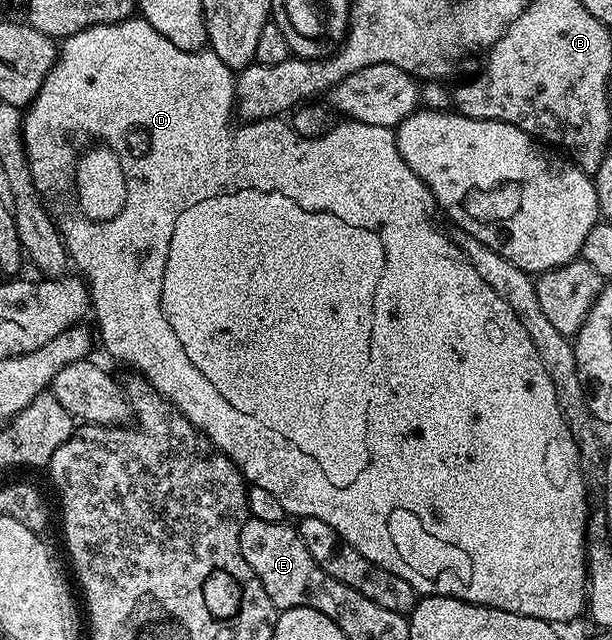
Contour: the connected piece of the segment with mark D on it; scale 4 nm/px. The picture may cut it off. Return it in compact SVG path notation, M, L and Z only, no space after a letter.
M134 16L134 17L131 17L131 18L128 18L128 19L127 19L127 20L123 20L123 21L122 21L122 22L116 22L116 23L115 23L115 24L103 24L103 25L102 25L102 26L92 26L92 27L91 27L91 28L87 28L87 29L86 29L86 30L84 30L84 31L83 31L83 32L75 32L75 33L74 33L74 34L72 34L72 36L71 36L71 37L69 37L69 38L67 38L67 39L64 39L64 41L62 41L62 42L61 42L61 43L60 43L60 46L59 46L59 49L58 49L58 51L57 51L57 60L56 60L56 62L54 62L54 63L53 63L53 66L52 66L52 68L50 68L50 69L49 69L49 71L48 71L48 72L47 72L47 80L43 80L43 88L39 88L39 92L38 92L38 93L37 93L37 98L36 98L36 99L35 99L35 100L34 100L34 102L31 102L31 103L29 103L29 105L28 105L28 107L27 107L27 109L26 109L26 110L25 110L25 111L24 111L24 114L23 114L23 125L22 125L22 128L21 128L21 135L22 135L22 136L24 136L24 137L25 137L25 155L26 155L26 156L27 156L27 160L28 160L28 161L29 161L29 171L30 171L30 172L31 172L31 176L32 176L32 177L33 177L33 183L35 183L35 185L36 185L36 186L37 186L37 188L38 188L38 191L40 191L40 193L41 193L41 194L42 194L42 195L44 195L44 197L45 197L45 198L46 198L46 199L47 199L47 209L48 209L48 211L49 211L49 213L50 213L50 214L52 214L52 216L53 216L53 221L54 221L54 222L56 222L56 224L57 224L57 228L58 228L58 230L60 230L60 231L61 231L61 238L62 238L62 239L63 239L63 241L64 241L64 242L65 242L65 249L66 249L66 250L68 250L68 251L69 251L69 260L70 260L70 263L72 263L72 265L73 265L73 266L74 266L74 267L76 267L76 266L78 266L78 268L79 268L79 269L81 269L81 270L82 270L82 271L81 271L81 270L78 270L78 271L80 271L80 273L81 273L81 274L82 274L82 275L83 275L83 277L84 277L84 280L85 280L85 285L86 285L86 286L88 286L88 287L89 287L89 301L90 301L90 303L91 303L91 314L92 314L92 317L94 317L94 316L95 316L95 317L97 317L97 330L98 330L98 331L97 331L97 330L96 330L96 333L97 333L97 334L98 334L98 335L99 335L99 342L100 342L100 345L101 345L101 342L102 342L102 344L103 344L103 345L105 345L105 350L106 350L106 352L107 352L107 353L109 353L109 354L110 354L110 356L111 356L111 357L113 357L113 358L114 358L114 360L115 360L115 361L117 361L117 362L122 362L122 364L123 364L123 365L125 365L125 366L134 366L134 368L135 368L135 369L137 369L137 370L134 370L134 371L136 371L136 373L137 373L137 374L138 374L138 375L140 375L140 377L142 377L142 378L144 378L144 379L145 379L145 381L147 381L147 382L150 382L150 384L152 384L152 385L153 385L153 386L154 386L154 387L155 387L155 388L156 388L156 389L157 389L157 391L158 391L158 392L159 392L159 393L161 393L161 394L162 394L162 395L163 395L163 396L164 396L164 398L165 398L165 399L167 399L167 401L168 401L168 402L172 402L172 403L173 403L173 407L175 407L175 409L176 409L176 410L178 410L178 411L179 411L179 412L180 412L180 413L181 413L181 415L182 415L182 416L183 416L183 417L185 417L185 419L186 419L186 420L187 420L187 421L188 421L188 422L190 422L190 423L191 423L191 425L193 425L193 426L194 426L194 427L195 427L195 429L196 429L196 430L197 430L197 431L198 431L198 432L200 432L200 433L201 433L201 434L202 434L202 435L204 435L204 437L205 437L205 438L206 438L206 439L208 439L208 438L207 438L207 437L209 437L209 438L210 438L210 440L211 440L211 441L213 441L213 442L214 442L214 444L215 444L215 445L217 445L217 446L214 446L214 447L216 447L216 449L217 449L217 450L218 450L218 451L220 451L220 453L222 453L222 454L225 454L225 455L226 455L226 456L228 456L228 458L230 458L230 459L231 459L231 461L233 461L233 462L234 462L234 463L235 463L235 465L237 465L237 466L238 466L238 468L240 468L240 470L241 470L241 475L243 475L243 477L244 477L244 478L245 478L245 481L246 481L246 483L249 483L249 484L252 484L252 485L254 485L254 486L258 486L258 487L259 487L259 488L263 488L263 489L265 489L265 491L267 491L267 492L271 492L271 496L275 496L275 500L279 500L279 504L283 504L283 508L284 508L284 509L285 509L285 513L286 513L286 515L289 515L289 516L292 516L292 517L293 517L293 514L294 514L294 516L295 516L295 517L294 517L294 519L297 519L297 520L300 520L300 519L303 519L303 518L314 518L314 519L315 519L315 520L323 520L323 524L328 524L328 525L329 525L329 526L330 526L330 528L335 528L335 532L339 532L339 536L340 536L340 537L341 537L341 538L342 538L342 539L343 539L343 540L347 540L347 544L351 544L351 548L355 548L355 552L359 552L359 553L360 553L360 554L361 554L361 555L362 555L362 556L364 556L364 558L366 558L366 559L367 559L367 560L371 560L371 561L372 561L372 562L374 562L374 563L375 563L375 564L379 564L379 568L387 568L387 572L395 572L395 576L403 576L403 580L407 580L407 584L411 584L411 588L415 588L415 589L416 589L416 590L417 590L417 593L418 593L418 595L421 595L421 596L428 596L428 595L430 595L430 594L438 594L438 595L439 595L439 596L447 596L447 597L448 597L448 598L458 598L458 599L459 599L459 600L463 600L463 601L464 601L464 602L470 602L470 603L471 603L471 604L479 604L479 605L480 605L480 606L490 606L490 607L491 607L491 608L499 608L499 609L500 609L500 610L502 610L502 611L503 611L503 612L515 612L515 613L516 613L516 614L518 614L518 615L519 615L519 616L535 616L535 617L536 617L536 618L538 618L538 619L539 619L539 620L543 620L543 621L544 621L544 622L552 622L552 623L554 623L554 624L562 624L562 623L561 623L561 622L569 622L569 621L571 621L571 620L572 620L572 618L577 618L577 617L579 617L579 616L580 616L580 614L581 614L581 617L582 617L582 614L583 614L583 611L584 611L584 610L585 610L585 609L586 609L586 606L587 606L587 555L586 555L586 552L585 552L585 543L586 543L586 541L585 541L585 528L586 528L586 525L587 525L587 523L588 523L588 520L589 520L589 516L590 516L590 513L591 513L591 505L590 505L590 506L589 506L589 498L588 498L588 496L587 496L587 495L585 495L585 486L586 486L586 487L587 487L587 475L586 475L586 473L585 473L585 471L584 471L584 469L583 469L583 467L582 467L582 464L581 464L581 455L580 455L580 453L579 453L579 447L578 447L578 444L577 444L577 442L576 442L576 441L575 441L575 440L574 440L574 439L573 439L573 433L572 433L572 432L571 432L571 428L570 428L570 427L569 427L569 424L568 424L568 422L566 422L566 421L565 421L565 418L564 418L564 417L563 417L563 416L562 416L562 415L561 415L561 409L560 409L560 408L559 408L559 404L558 404L558 403L557 403L557 396L556 396L556 394L555 394L555 384L554 384L554 383L553 383L553 377L551 377L551 375L549 375L549 373L548 373L548 372L547 372L547 368L543 368L543 364L542 364L542 363L541 363L541 360L540 360L540 358L539 358L539 356L538 356L538 355L537 355L537 352L536 352L536 350L535 350L535 344L531 344L531 336L527 336L527 328L523 328L523 324L522 324L522 323L521 323L521 321L520 321L520 320L519 320L519 316L518 316L518 315L517 315L517 314L516 314L516 312L514 312L514 310L512 310L512 308L511 308L511 307L510 307L510 306L509 306L509 305L508 305L508 304L507 304L507 300L499 300L499 296L498 296L498 294L496 294L496 292L494 292L494 291L493 291L493 289L491 289L491 287L490 287L490 286L489 286L489 285L488 285L488 284L486 284L486 283L485 283L485 281L484 281L484 280L483 280L483 276L479 276L479 272L475 272L475 268L474 268L474 267L473 267L473 265L472 265L472 264L471 264L471 260L467 260L467 256L466 256L466 255L465 255L465 253L464 253L464 252L463 252L463 251L461 251L461 250L460 250L460 248L459 248L459 247L458 247L458 246L457 246L457 245L456 245L456 244L454 244L454 243L453 243L453 240L452 240L452 237L450 237L450 235L449 235L449 234L448 234L448 233L446 233L446 234L444 234L444 232L443 232L443 231L441 231L441 230L436 230L436 228L435 228L435 227L433 227L433 226L432 226L432 224L431 224L431 223L429 223L429 222L428 222L428 220L427 220L427 219L425 219L425 198L426 198L426 202L427 202L427 191L426 191L426 188L425 188L425 185L424 185L424 184L423 184L423 180L419 180L419 176L415 176L415 172L411 172L411 168L407 168L407 164L406 164L406 163L405 163L405 161L404 161L404 160L403 160L403 156L399 156L399 148L398 148L398 147L397 147L397 135L396 135L396 133L394 133L394 131L393 131L393 130L392 130L392 129L390 129L390 127L387 127L387 126L376 126L376 125L375 125L375 124L359 124L359 123L358 123L358 122L350 122L350 121L348 121L348 120L341 120L341 121L338 121L338 124L337 124L337 126L336 126L336 127L335 127L335 128L331 128L331 132L327 132L327 136L321 136L321 137L319 137L319 138L304 138L304 137L303 137L303 136L299 136L299 135L298 135L298 134L296 134L296 132L294 132L294 131L293 131L293 127L292 127L292 125L290 125L290 123L289 123L289 122L288 122L288 121L285 121L285 120L282 120L282 119L281 119L281 118L258 118L258 119L256 119L256 120L245 120L245 121L242 121L242 122L241 122L241 123L240 123L240 124L241 124L241 125L242 125L242 126L233 126L233 118L234 118L234 119L235 119L235 99L236 99L236 96L237 96L237 84L236 84L236 81L235 81L235 71L234 71L234 70L233 70L233 69L231 69L231 67L230 67L230 66L228 66L228 65L227 65L227 64L223 64L223 60L219 60L219 56L215 56L215 52L214 52L214 51L213 51L213 50L210 50L210 49L208 49L208 48L206 48L206 49L204 49L204 50L199 50L199 51L196 51L196 50L184 50L184 49L183 49L183 48L175 48L175 44L171 44L171 40L167 40L167 39L166 39L166 38L164 38L164 37L163 37L163 36L159 36L159 32L155 32L155 28L151 28L151 27L150 27L150 26L149 26L149 25L148 25L148 24L147 24L147 20L146 20L146 19L145 19L145 18L143 18L143 17L140 17L140 16Z

